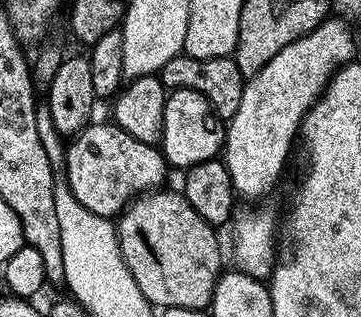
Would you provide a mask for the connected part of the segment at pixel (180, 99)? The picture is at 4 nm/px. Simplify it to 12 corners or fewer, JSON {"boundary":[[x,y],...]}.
{"boundary":[[194,89],[168,91],[159,146],[169,168],[217,158],[226,127]]}

